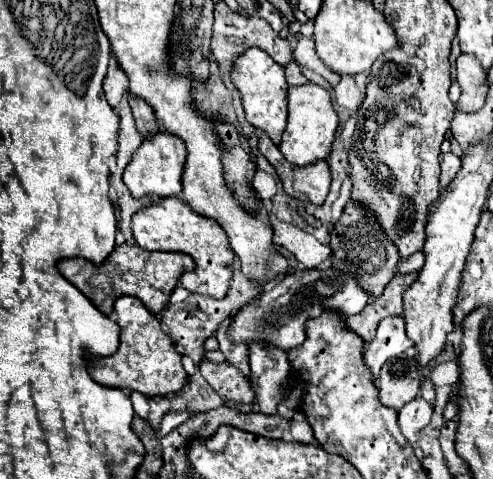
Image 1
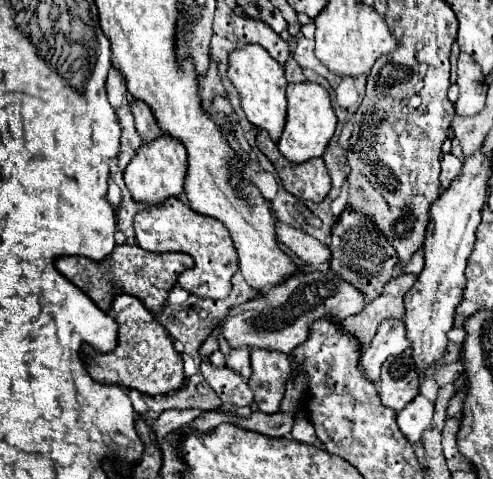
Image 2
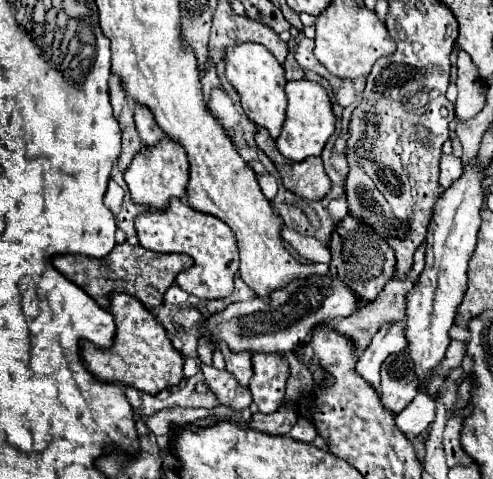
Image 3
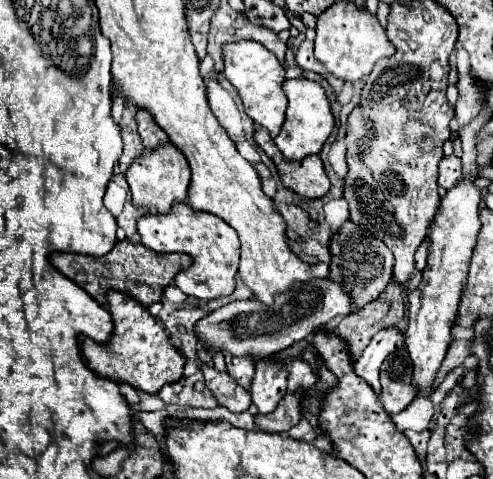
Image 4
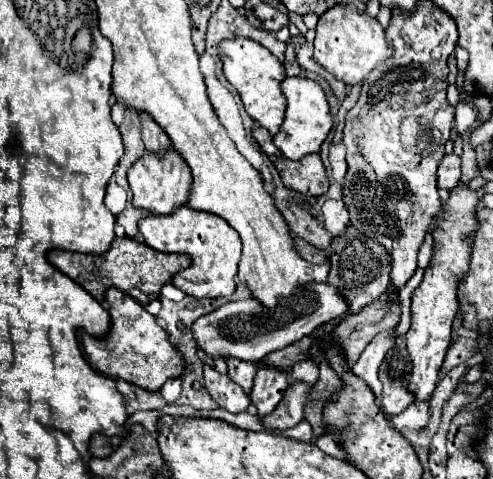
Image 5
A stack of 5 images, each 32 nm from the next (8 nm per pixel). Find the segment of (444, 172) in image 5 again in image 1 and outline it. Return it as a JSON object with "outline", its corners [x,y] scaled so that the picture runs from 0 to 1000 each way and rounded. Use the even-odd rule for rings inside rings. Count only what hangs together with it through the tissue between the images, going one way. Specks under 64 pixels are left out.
{"outline":[[[917,317],[909,322],[897,322],[892,326],[892,342],[897,342],[897,363],[892,363],[892,384],[897,392],[905,392],[913,384],[913,376],[929,363],[933,355],[933,330],[921,326]]]}

